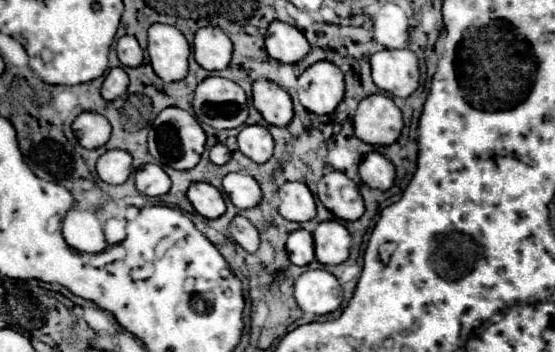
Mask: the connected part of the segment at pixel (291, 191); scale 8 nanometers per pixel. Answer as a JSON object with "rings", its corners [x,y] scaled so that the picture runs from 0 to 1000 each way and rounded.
{"rings":[[[510,520],[503,531],[503,605],[517,628],[557,628],[568,616],[568,565],[550,520]]]}

